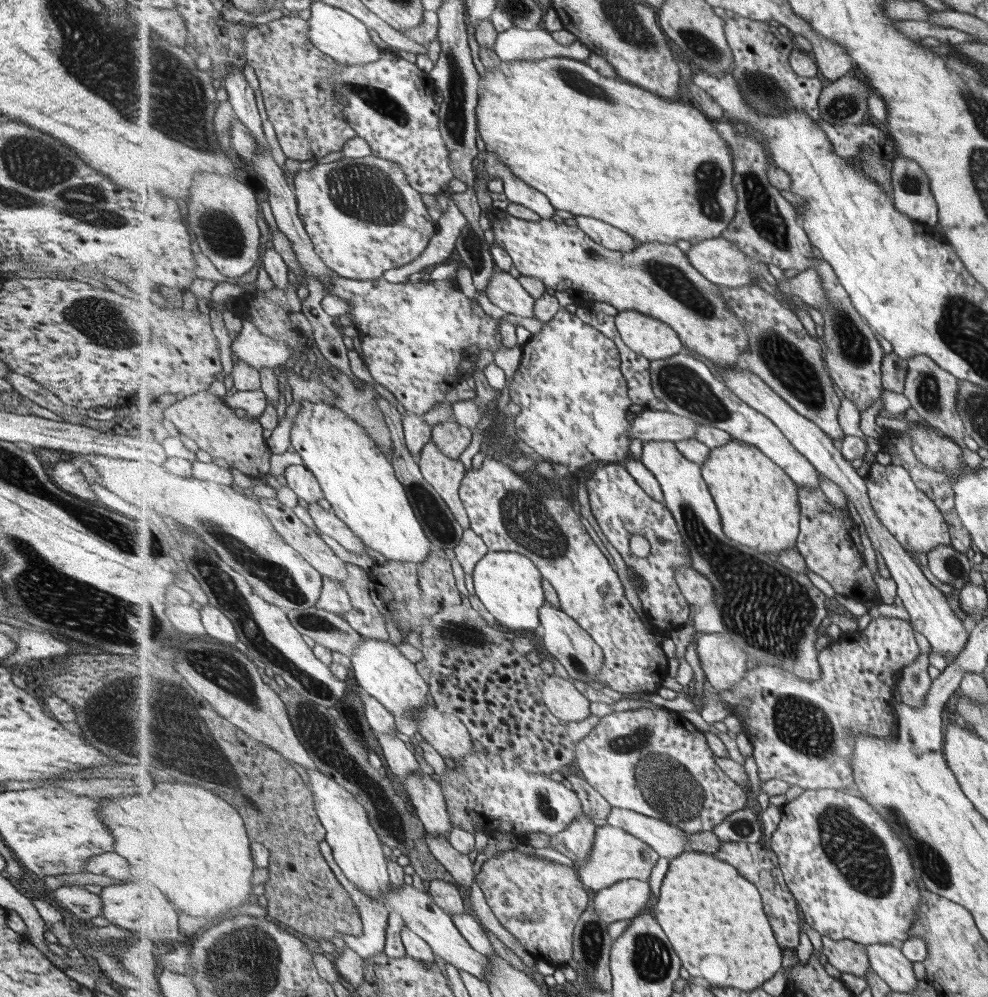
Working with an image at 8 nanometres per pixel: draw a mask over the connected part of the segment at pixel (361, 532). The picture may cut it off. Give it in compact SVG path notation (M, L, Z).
M302 398L291 427L291 446L318 478L332 510L366 546L397 562L428 559L435 546L417 518L405 486L397 478L391 457L382 451L366 428L327 400L311 402Z

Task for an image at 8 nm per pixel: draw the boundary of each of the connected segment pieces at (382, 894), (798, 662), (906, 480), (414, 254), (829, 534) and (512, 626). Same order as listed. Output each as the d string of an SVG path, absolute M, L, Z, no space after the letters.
M307 769L308 790L315 792L315 804L321 824L327 828L327 841L320 844L324 857L335 870L337 878L348 890L364 924L361 936L343 936L348 948L355 951L362 958L369 958L384 952L388 920L391 908L385 902L386 892L390 890L392 880L389 874L388 849L379 840L375 828L369 822L367 810L357 802L352 792L339 784L322 771Z
M654 440L643 444L640 461L653 472L665 493L665 505L674 514L683 540L687 543L694 558L693 568L704 574L715 587L716 601L711 605L694 608L694 624L702 633L723 633L729 638L739 640L743 648L747 648L750 660L758 665L781 667L794 672L801 680L813 682L819 680L822 668L818 661L819 653L815 648L817 632L821 622L828 617L833 606L827 596L809 580L803 572L795 572L787 568L777 557L759 552L747 545L731 540L724 531L722 516L714 501L710 487L703 478L702 464L689 460L670 440Z
M869 459L867 473L867 494L877 518L887 530L909 551L915 554L929 554L938 546L952 544L950 524L946 521L938 504L915 484L909 469L903 465L881 465Z
M375 155L365 158L343 156L337 161L299 170L293 179L299 216L313 246L323 262L343 278L382 279L387 270L402 268L419 258L439 232L435 226L437 222L429 218L422 192L410 183L405 169L398 162Z
M801 487L799 489L802 518L802 530L798 538L797 548L805 557L807 566L831 584L835 592L857 601L875 601L879 598L879 586L875 582L875 574L865 562L859 540L857 524L849 515L827 498L821 487Z
M495 552L480 560L474 570L474 589L488 612L510 630L535 630L542 626L540 610L546 606L543 573L528 554Z

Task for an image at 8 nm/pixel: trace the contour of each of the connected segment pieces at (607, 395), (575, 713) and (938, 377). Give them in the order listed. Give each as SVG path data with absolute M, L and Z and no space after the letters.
M562 307L553 320L545 322L538 334L531 336L530 340L521 346L521 350L521 361L509 385L509 396L512 402L520 406L520 412L514 419L515 432L520 440L545 459L567 466L572 474L592 467L597 461L602 464L623 463L631 458L633 439L630 437L632 422L629 408L633 406L634 400L630 397L630 386L622 371L622 354L615 341L603 335L598 328L581 320L572 308Z
M557 674L545 678L545 687L541 690L551 713L566 724L585 721L592 716L591 700L579 691L572 680L563 680Z
M923 354L912 356L909 374L906 378L905 394L912 402L912 408L925 420L925 422L938 430L941 434L953 438L957 444L965 444L967 429L963 419L959 417L957 408L959 380L950 372L943 370L932 358Z

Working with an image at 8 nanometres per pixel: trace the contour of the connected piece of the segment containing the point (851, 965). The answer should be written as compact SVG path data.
M822 936L817 949L827 957L827 962L835 969L864 977L872 970L869 962L868 946L854 940L833 940Z

